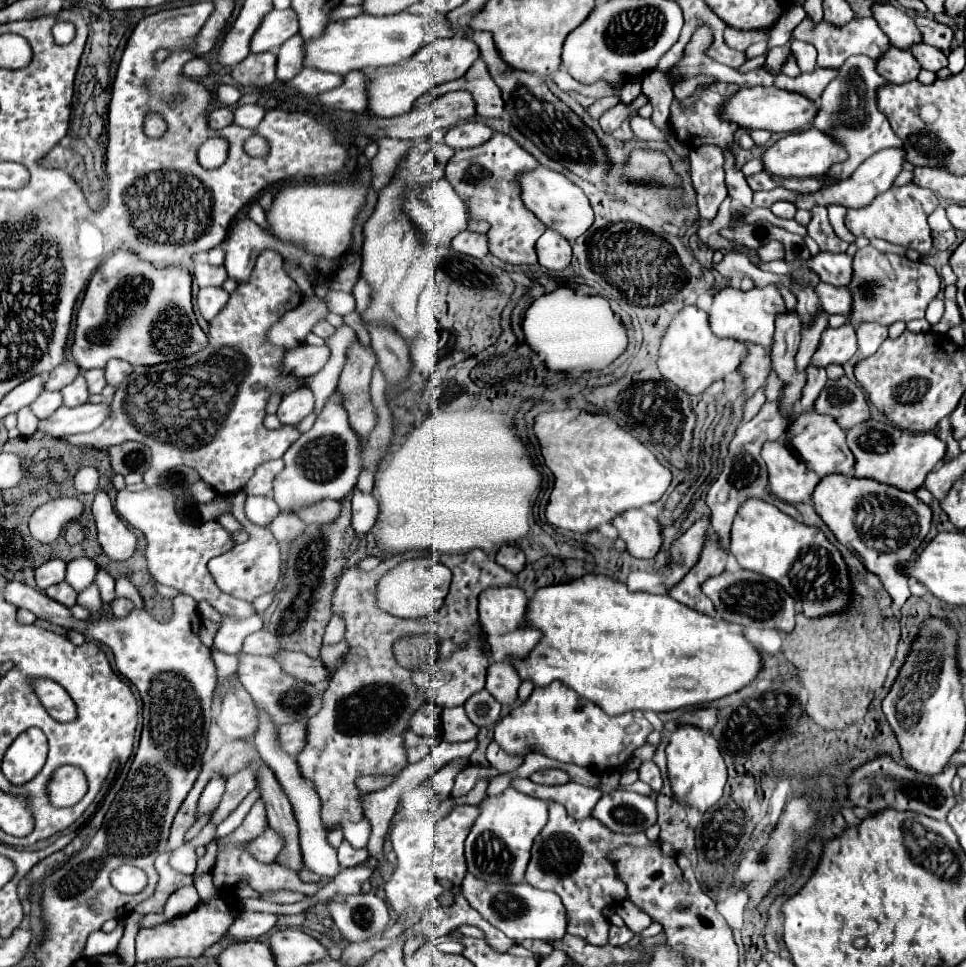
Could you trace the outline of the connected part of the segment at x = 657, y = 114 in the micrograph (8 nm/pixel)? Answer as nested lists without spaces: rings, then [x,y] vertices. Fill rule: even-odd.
[[[651,71],[643,77],[643,95],[653,105],[653,123],[659,127],[665,127],[669,121],[669,107],[673,101],[673,85],[669,77],[661,71]]]

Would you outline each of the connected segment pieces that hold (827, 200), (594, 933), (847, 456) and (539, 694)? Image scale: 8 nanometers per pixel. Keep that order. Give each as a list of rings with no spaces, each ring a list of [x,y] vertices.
[[[889,147],[889,149],[883,149],[883,151],[875,153],[869,161],[865,161],[861,167],[857,167],[857,171],[849,179],[845,179],[845,181],[841,181],[841,183],[837,183],[837,185],[833,185],[829,189],[823,189],[819,193],[803,194],[789,191],[782,187],[771,191],[756,191],[753,195],[753,203],[755,206],[763,208],[770,208],[778,200],[791,202],[797,208],[801,209],[811,209],[817,203],[819,205],[839,203],[839,205],[847,205],[847,207],[863,207],[863,205],[869,205],[879,193],[883,193],[883,191],[887,191],[887,189],[893,187],[895,177],[901,173],[903,163],[907,161],[905,155],[907,155],[907,151],[903,147]]]
[[[549,803],[549,823],[535,839],[525,881],[537,889],[555,891],[561,897],[563,907],[567,909],[567,933],[579,935],[591,945],[605,945],[609,921],[605,921],[601,911],[607,905],[619,905],[627,899],[625,885],[619,881],[617,869],[607,855],[619,845],[627,843],[641,847],[647,845],[649,839],[645,833],[611,833],[611,829],[607,829],[595,817],[575,821],[571,815],[567,815],[563,805]]]
[[[799,413],[797,421],[791,425],[791,429],[787,431],[787,443],[789,447],[795,449],[795,453],[799,455],[799,459],[811,469],[815,471],[821,479],[831,475],[831,473],[841,473],[841,475],[853,475],[855,469],[855,457],[845,441],[845,431],[837,425],[837,421],[833,417],[827,415],[819,415],[819,413]]]
[[[553,681],[553,685],[533,689],[531,697],[523,701],[519,707],[515,707],[511,713],[507,713],[497,725],[495,725],[495,741],[507,751],[507,753],[519,753],[527,755],[529,747],[537,747],[539,753],[553,757],[557,761],[569,761],[575,765],[581,765],[585,769],[593,771],[609,771],[617,769],[623,763],[627,763],[633,755],[633,749],[645,745],[647,735],[653,731],[653,725],[645,719],[641,711],[623,713],[617,717],[609,717],[599,705],[581,699],[571,687],[561,685],[561,681]]]

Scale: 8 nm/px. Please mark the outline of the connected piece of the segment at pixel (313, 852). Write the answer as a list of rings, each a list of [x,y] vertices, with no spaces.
[[[259,711],[259,731],[255,735],[255,745],[257,745],[259,757],[277,775],[277,779],[279,779],[285,795],[289,797],[289,801],[293,805],[293,813],[295,813],[295,819],[297,819],[297,825],[299,825],[299,845],[301,845],[303,867],[309,869],[309,871],[315,871],[315,873],[319,873],[323,877],[333,879],[341,871],[341,867],[339,867],[339,861],[337,861],[337,851],[329,845],[327,831],[321,825],[321,801],[319,801],[315,789],[313,789],[311,781],[307,781],[307,779],[303,779],[299,775],[299,767],[297,767],[295,757],[291,757],[291,755],[287,755],[287,753],[281,751],[275,731],[277,731],[277,727],[271,723],[271,719],[263,711]]]

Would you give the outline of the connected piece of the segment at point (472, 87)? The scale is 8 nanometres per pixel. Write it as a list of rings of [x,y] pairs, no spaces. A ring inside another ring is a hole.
[[[481,59],[475,61],[475,65],[461,79],[455,79],[451,83],[443,83],[443,85],[435,87],[433,95],[439,97],[447,91],[459,91],[459,89],[465,89],[473,95],[473,99],[477,103],[479,117],[501,117],[503,115],[501,91],[495,85],[495,81],[491,79],[487,65]]]

